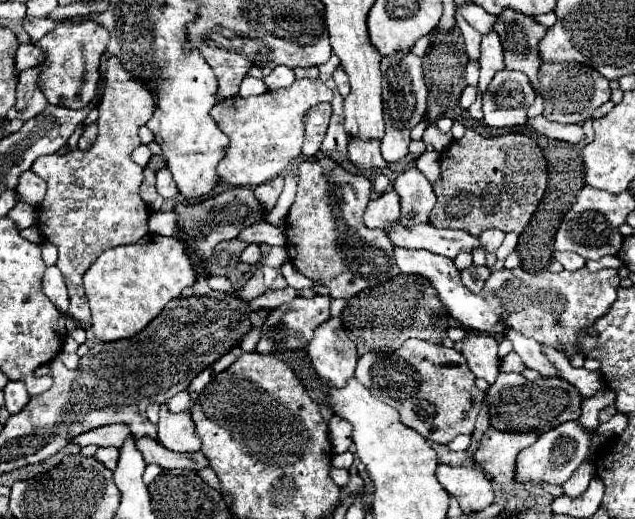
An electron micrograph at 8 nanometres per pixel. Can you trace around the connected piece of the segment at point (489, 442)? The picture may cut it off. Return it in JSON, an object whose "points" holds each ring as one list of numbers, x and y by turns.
{"points":[[489,428,479,440,479,448,473,452,473,462,493,476,493,480,501,485,503,497,507,500,513,497,516,457,525,446,535,442,537,436,539,434,535,432,513,434]]}

